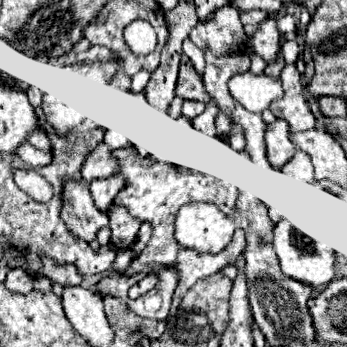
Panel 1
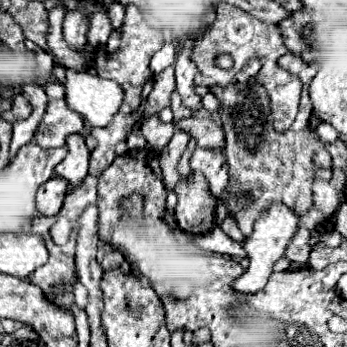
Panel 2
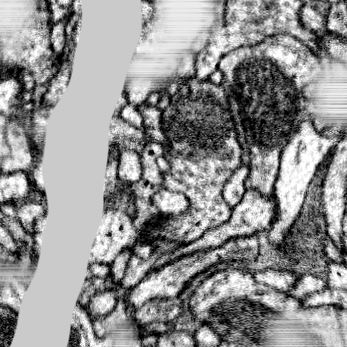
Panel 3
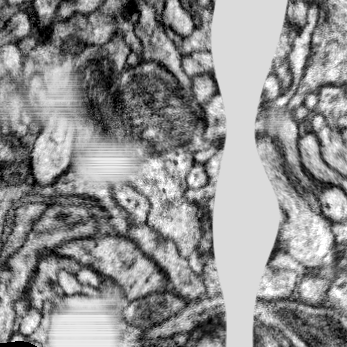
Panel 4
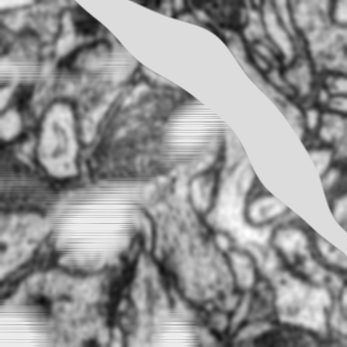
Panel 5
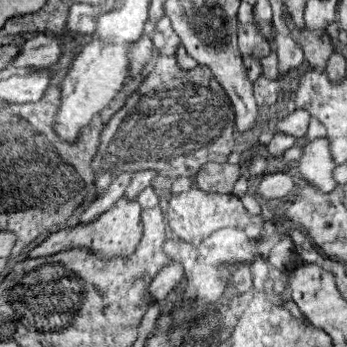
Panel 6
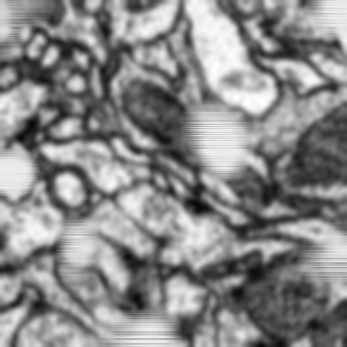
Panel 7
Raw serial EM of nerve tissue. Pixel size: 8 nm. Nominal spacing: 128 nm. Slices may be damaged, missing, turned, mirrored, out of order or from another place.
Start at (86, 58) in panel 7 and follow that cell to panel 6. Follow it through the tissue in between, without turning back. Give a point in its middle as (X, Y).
(253, 69)

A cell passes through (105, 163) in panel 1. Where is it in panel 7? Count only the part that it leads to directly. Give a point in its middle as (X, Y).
(77, 84)

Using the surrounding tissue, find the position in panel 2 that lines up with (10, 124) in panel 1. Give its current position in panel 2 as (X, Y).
(329, 112)

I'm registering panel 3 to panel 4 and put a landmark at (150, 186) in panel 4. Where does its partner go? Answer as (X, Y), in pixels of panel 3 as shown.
(211, 188)

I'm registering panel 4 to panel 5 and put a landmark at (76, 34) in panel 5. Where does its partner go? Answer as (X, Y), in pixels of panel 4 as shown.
(71, 28)

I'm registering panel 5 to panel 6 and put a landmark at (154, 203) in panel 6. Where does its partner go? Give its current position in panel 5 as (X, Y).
(145, 218)

